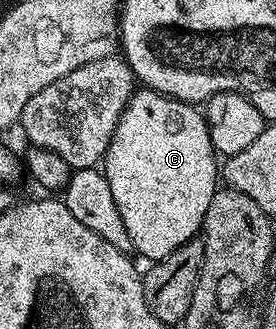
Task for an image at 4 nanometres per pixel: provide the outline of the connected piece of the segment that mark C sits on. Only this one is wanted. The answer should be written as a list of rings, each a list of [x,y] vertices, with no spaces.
[[[146,87],[134,91],[133,97],[127,102],[127,106],[115,126],[115,134],[105,151],[103,171],[107,178],[107,186],[111,186],[111,198],[115,198],[115,206],[119,210],[119,218],[123,218],[123,226],[127,226],[127,234],[133,243],[132,251],[134,253],[138,252],[141,256],[146,256],[146,261],[149,262],[167,258],[167,254],[171,254],[171,250],[183,246],[183,242],[194,239],[202,231],[205,215],[207,214],[207,206],[211,206],[211,198],[216,194],[219,187],[219,156],[218,153],[213,151],[211,134],[209,133],[209,127],[205,125],[204,115],[194,105],[186,101],[164,96],[162,92],[155,92],[152,88]]]

